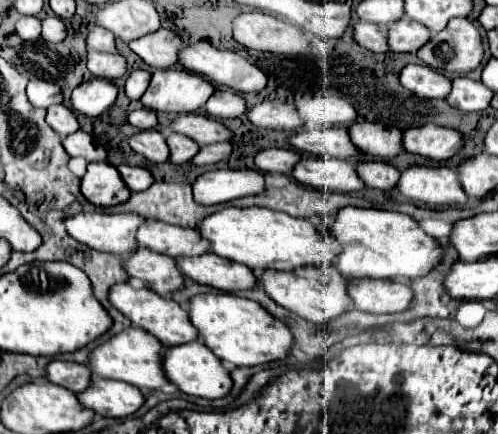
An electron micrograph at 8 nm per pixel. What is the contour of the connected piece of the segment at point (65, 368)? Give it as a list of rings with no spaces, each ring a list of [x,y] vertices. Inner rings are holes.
[[[53,360],[47,366],[47,380],[73,390],[75,394],[81,394],[91,384],[91,370],[85,364]]]

